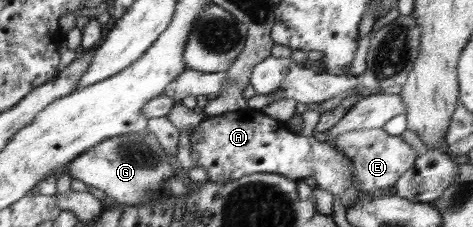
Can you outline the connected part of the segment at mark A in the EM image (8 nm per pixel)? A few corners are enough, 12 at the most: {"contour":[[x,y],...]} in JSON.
{"contour":[[246,107],[207,116],[189,140],[224,183],[259,173],[361,195],[344,153]]}

